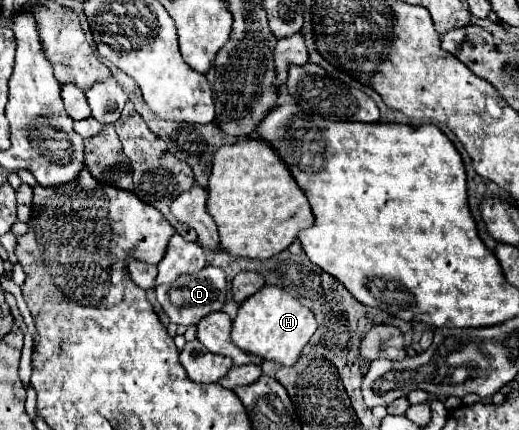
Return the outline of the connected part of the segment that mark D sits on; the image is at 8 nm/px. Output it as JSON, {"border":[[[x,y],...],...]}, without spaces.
{"border":[[[203,267],[197,273],[189,273],[189,275],[181,275],[175,283],[169,285],[161,285],[161,295],[157,295],[163,311],[167,313],[167,317],[171,319],[171,323],[175,325],[197,325],[203,317],[221,311],[229,299],[229,285],[227,285],[227,277],[223,273],[223,269],[219,267]]]}

